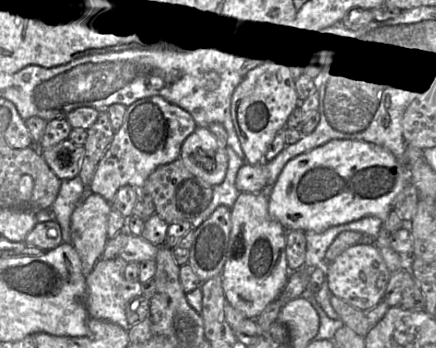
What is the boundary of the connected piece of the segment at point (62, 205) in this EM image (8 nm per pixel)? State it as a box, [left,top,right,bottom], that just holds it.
[51,175,85,242]

